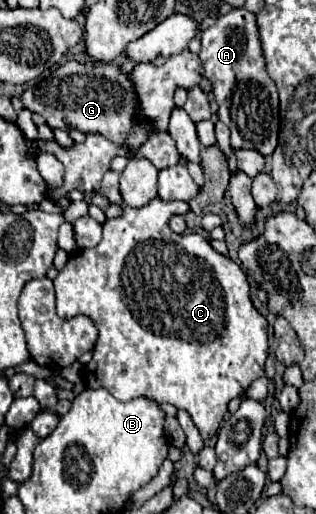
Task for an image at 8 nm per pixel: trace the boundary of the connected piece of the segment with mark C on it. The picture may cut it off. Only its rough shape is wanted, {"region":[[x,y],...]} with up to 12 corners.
{"region":[[123,209],[55,277],[99,329],[93,381],[185,409],[203,439],[263,377],[243,269]]}

